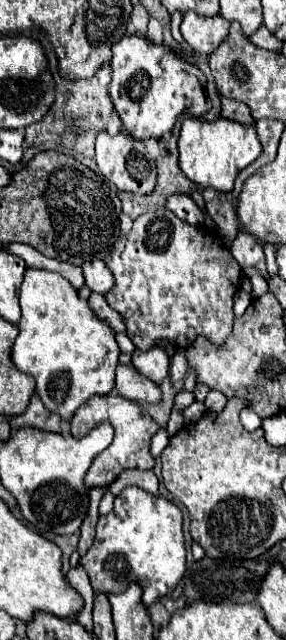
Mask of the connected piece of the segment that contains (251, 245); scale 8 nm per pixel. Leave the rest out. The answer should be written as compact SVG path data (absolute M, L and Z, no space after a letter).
M239 227L229 249L235 255L235 259L241 263L241 267L257 267L265 275L265 279L269 279L269 273L265 271L265 259L261 259L261 247L257 247L257 241L253 239L255 239L253 235L245 233Z

